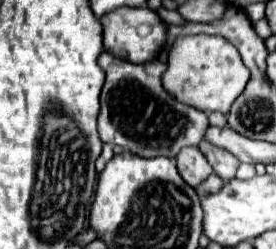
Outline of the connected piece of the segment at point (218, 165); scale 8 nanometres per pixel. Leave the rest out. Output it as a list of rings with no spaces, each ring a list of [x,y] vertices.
[[[203,139],[203,141],[199,143],[199,149],[201,149],[201,153],[207,157],[209,165],[213,167],[213,171],[215,171],[221,179],[229,181],[229,179],[235,177],[235,171],[237,171],[237,167],[239,167],[241,161],[239,161],[233,153],[229,153],[227,149],[215,147],[215,145],[209,143],[207,139]]]

